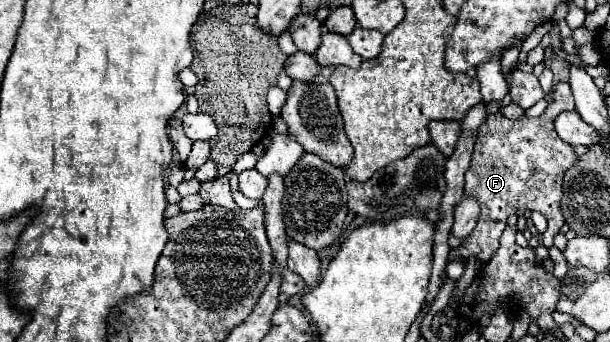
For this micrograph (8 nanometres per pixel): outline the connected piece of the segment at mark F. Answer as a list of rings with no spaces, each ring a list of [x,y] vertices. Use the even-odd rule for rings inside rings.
[[[559,92],[559,98],[551,100],[547,110],[537,118],[521,116],[517,120],[509,120],[501,112],[487,116],[487,124],[479,128],[479,140],[475,142],[471,166],[465,172],[465,192],[477,196],[481,216],[477,228],[463,238],[461,246],[451,250],[449,262],[463,260],[467,264],[471,256],[479,262],[489,262],[499,248],[499,234],[505,230],[507,218],[517,210],[539,210],[549,222],[545,230],[545,246],[553,246],[553,236],[565,224],[565,216],[559,206],[563,198],[561,178],[573,164],[579,162],[573,146],[565,144],[553,128],[553,122],[563,112],[565,102],[567,100],[563,100],[563,94]]]

